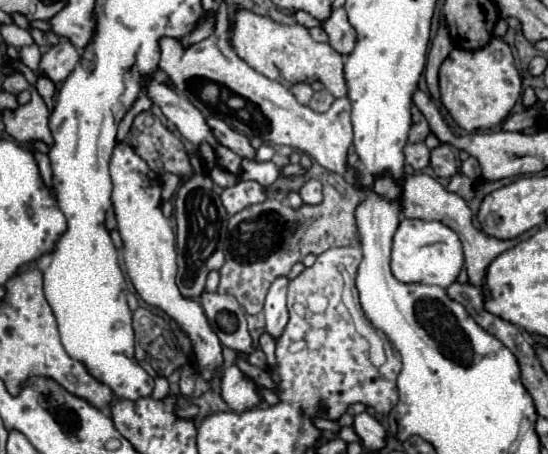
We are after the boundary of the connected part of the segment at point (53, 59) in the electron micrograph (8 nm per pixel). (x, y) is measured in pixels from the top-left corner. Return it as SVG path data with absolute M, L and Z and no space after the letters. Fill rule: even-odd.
M61 40L59 44L51 46L41 56L39 74L47 76L55 84L59 84L71 74L71 68L75 68L77 62L79 62L79 52L75 50L75 46L69 40Z

